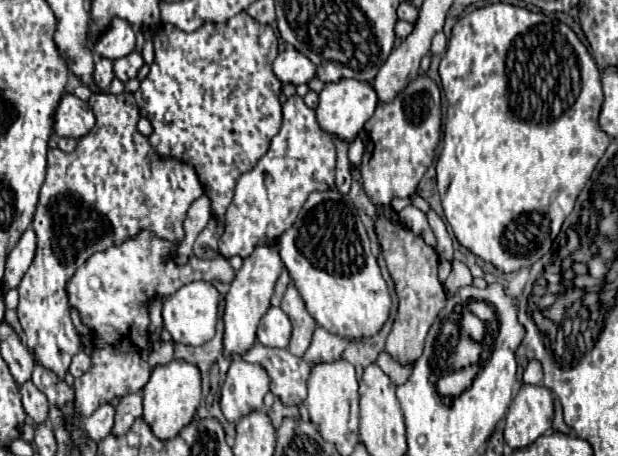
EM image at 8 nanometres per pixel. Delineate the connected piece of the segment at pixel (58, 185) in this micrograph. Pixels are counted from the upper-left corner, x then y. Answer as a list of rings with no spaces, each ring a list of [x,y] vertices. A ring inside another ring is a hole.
[[[130,92],[118,96],[92,94],[88,104],[96,114],[96,126],[92,128],[92,132],[80,138],[76,150],[70,154],[58,148],[48,150],[48,174],[44,186],[40,188],[40,200],[34,214],[34,232],[38,238],[38,248],[34,262],[30,264],[18,286],[20,302],[16,312],[24,328],[28,348],[34,352],[36,360],[42,366],[54,370],[60,378],[64,378],[72,356],[82,352],[80,332],[70,320],[70,304],[66,290],[76,270],[86,264],[92,254],[104,252],[108,250],[108,246],[120,246],[144,230],[178,246],[184,240],[184,220],[188,208],[204,194],[200,178],[190,162],[178,160],[174,156],[160,158],[150,146],[148,138],[138,132],[136,124],[140,120],[140,112]]]

